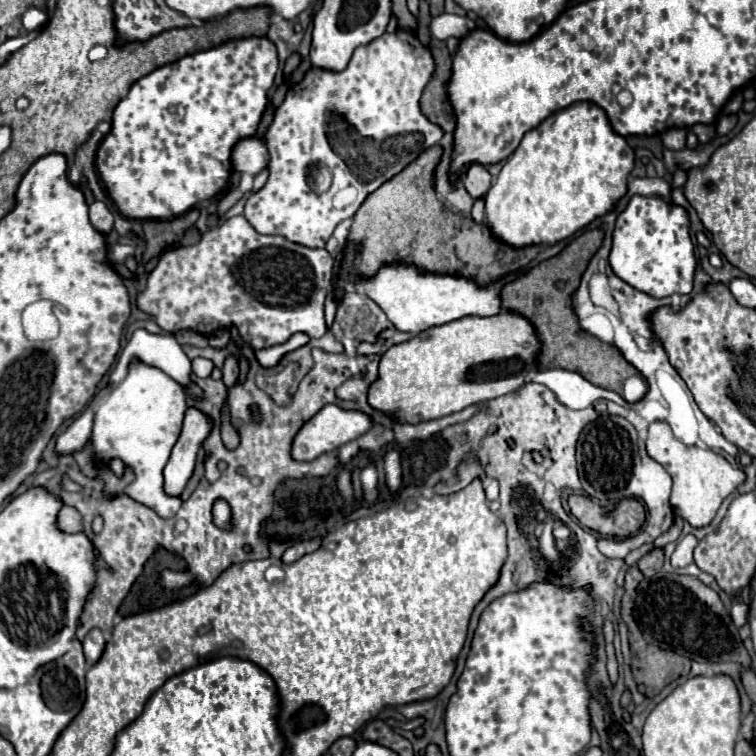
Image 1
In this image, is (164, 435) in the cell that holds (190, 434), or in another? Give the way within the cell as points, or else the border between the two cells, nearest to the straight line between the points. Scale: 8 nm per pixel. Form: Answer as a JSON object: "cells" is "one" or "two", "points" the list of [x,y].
{"cells":"two","points":[[180,497],[167,496],[164,493],[163,468],[167,465],[172,447],[177,442],[188,409]]}

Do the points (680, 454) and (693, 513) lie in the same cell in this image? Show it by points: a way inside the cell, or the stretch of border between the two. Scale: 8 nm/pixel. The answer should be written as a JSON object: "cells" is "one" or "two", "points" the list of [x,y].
{"cells":"one","points":[[693,481]]}

